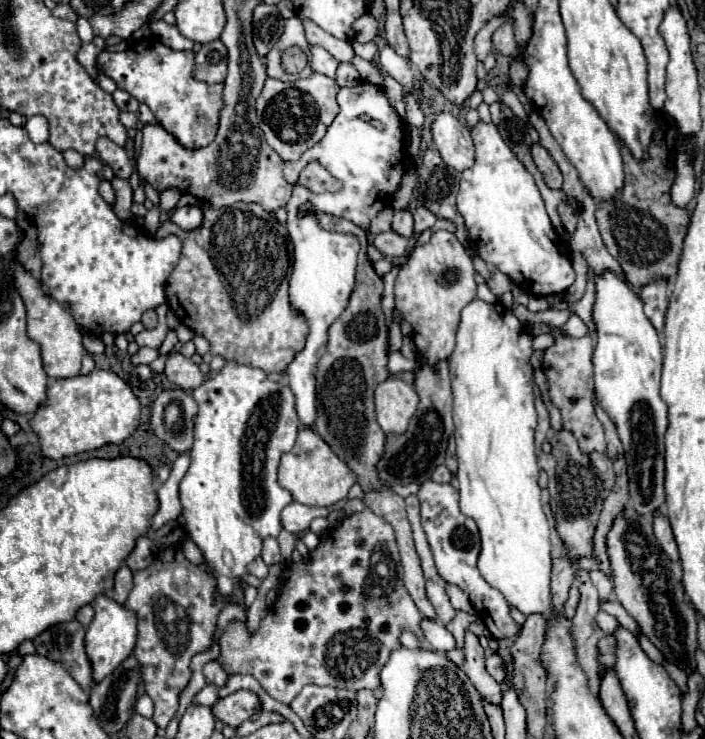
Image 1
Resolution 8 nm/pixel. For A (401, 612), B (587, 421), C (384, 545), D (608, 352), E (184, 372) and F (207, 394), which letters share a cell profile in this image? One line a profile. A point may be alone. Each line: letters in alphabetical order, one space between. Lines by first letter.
A C
B
D
E
F

